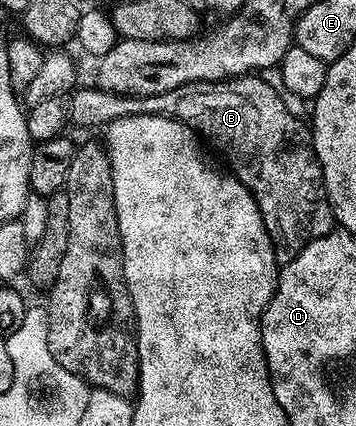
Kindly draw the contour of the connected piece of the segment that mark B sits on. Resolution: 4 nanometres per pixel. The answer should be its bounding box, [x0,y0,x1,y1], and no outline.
[68,75,336,265]

